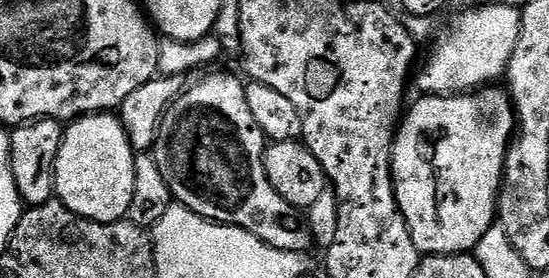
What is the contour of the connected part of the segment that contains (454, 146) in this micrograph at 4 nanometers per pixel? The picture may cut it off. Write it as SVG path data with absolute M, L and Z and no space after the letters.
M482 87L453 95L422 95L411 107L410 114L408 109L401 118L394 138L394 190L419 254L469 254L496 223L498 195L506 175L506 156L516 133L516 106L505 88L494 88L498 87Z

